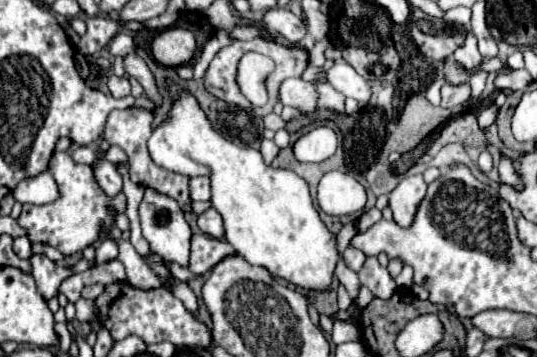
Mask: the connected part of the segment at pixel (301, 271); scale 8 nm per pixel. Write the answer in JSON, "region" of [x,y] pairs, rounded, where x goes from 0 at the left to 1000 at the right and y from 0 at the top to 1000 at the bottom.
{"region":[[[318,232],[315,249],[326,261],[322,305],[315,333],[296,350],[277,389],[285,451],[337,490],[393,496],[393,569],[412,597],[419,669],[438,692],[441,714],[553,804],[587,821],[605,815],[620,787],[631,709],[624,658],[605,636],[579,569],[572,507],[546,479],[493,462],[479,417],[445,412],[415,389],[397,361],[363,272],[337,255],[326,232]]]}

